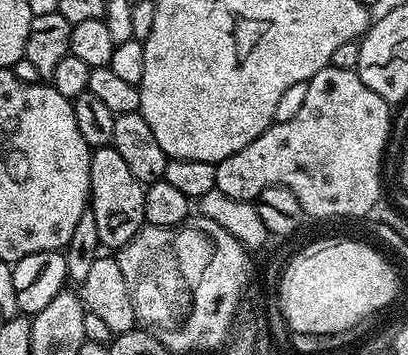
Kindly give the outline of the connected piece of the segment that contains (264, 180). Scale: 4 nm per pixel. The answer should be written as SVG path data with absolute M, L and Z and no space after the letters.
M329 65L321 69L313 79L308 80L307 84L306 101L302 101L302 109L298 109L298 113L294 113L294 117L290 117L290 121L273 122L272 126L267 127L257 139L250 141L250 145L246 145L246 149L238 149L238 153L234 153L216 164L216 190L226 193L226 197L234 197L238 201L256 201L267 187L281 185L294 193L305 216L313 215L316 219L356 219L358 217L360 219L366 215L374 201L382 198L380 162L384 159L384 146L388 143L390 105L385 99L378 97L378 93L374 93L374 89L362 85L362 77L358 77L353 69L338 69Z

